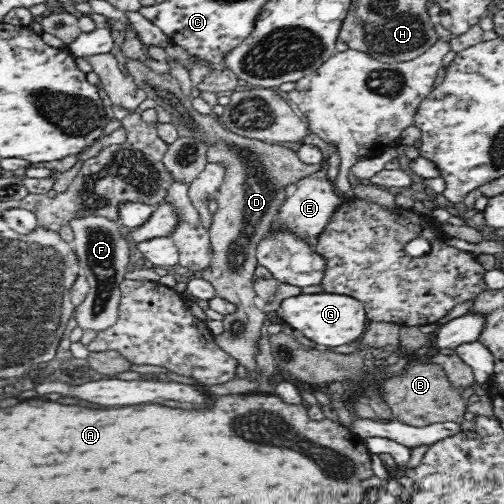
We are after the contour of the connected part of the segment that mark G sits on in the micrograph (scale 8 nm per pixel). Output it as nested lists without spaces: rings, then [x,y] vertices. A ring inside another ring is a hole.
[[[300,293],[286,298],[280,306],[280,318],[289,330],[300,330],[306,338],[322,347],[342,346],[359,339],[368,323],[362,301],[345,294]]]

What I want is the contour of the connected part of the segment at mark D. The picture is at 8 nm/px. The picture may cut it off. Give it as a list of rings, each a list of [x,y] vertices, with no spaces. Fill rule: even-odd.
[[[129,62],[127,68],[138,86],[146,91],[147,97],[151,98],[158,105],[162,106],[164,112],[170,114],[170,122],[176,128],[179,137],[195,138],[203,142],[206,147],[206,160],[208,163],[222,165],[224,167],[224,178],[222,184],[213,192],[216,199],[216,212],[214,212],[209,229],[209,239],[211,242],[211,253],[213,259],[209,267],[205,269],[202,278],[210,282],[215,288],[216,297],[223,298],[235,306],[235,311],[230,315],[223,315],[221,321],[224,323],[224,332],[220,336],[214,336],[218,346],[226,351],[230,356],[236,358],[239,364],[247,367],[248,377],[252,380],[259,379],[260,370],[254,360],[256,349],[254,342],[260,334],[260,327],[264,322],[264,311],[259,304],[256,291],[254,290],[254,270],[259,265],[255,252],[257,242],[261,240],[263,234],[270,228],[275,220],[280,206],[286,202],[290,189],[308,174],[314,174],[316,166],[304,164],[295,153],[295,146],[278,143],[267,143],[255,138],[248,138],[224,127],[219,119],[215,119],[213,114],[206,115],[198,113],[192,105],[192,98],[182,91],[180,82],[168,73],[152,72],[141,62]]]

